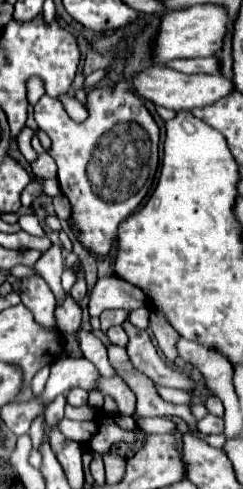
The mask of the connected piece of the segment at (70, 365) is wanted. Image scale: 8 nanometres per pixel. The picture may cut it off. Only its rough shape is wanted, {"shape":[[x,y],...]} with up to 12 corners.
{"shape":[[57,359],[39,395],[49,405],[73,387],[95,389],[99,373],[87,359]]}

